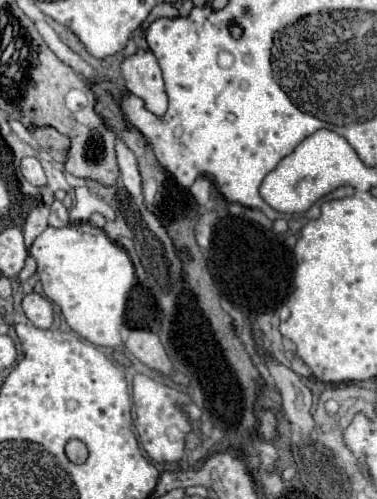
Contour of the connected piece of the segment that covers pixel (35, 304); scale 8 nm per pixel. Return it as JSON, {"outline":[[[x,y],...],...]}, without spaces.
{"outline":[[[27,294],[23,298],[23,312],[25,316],[37,326],[37,328],[49,328],[53,324],[53,310],[51,310],[51,302],[41,296],[41,294]]]}

